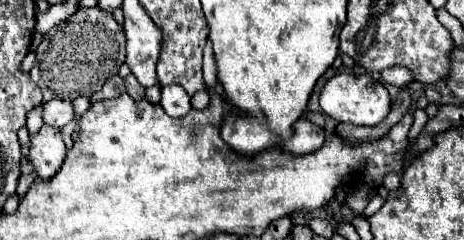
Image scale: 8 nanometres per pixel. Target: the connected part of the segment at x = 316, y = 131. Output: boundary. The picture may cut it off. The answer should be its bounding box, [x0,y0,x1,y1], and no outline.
[282,118,326,156]

